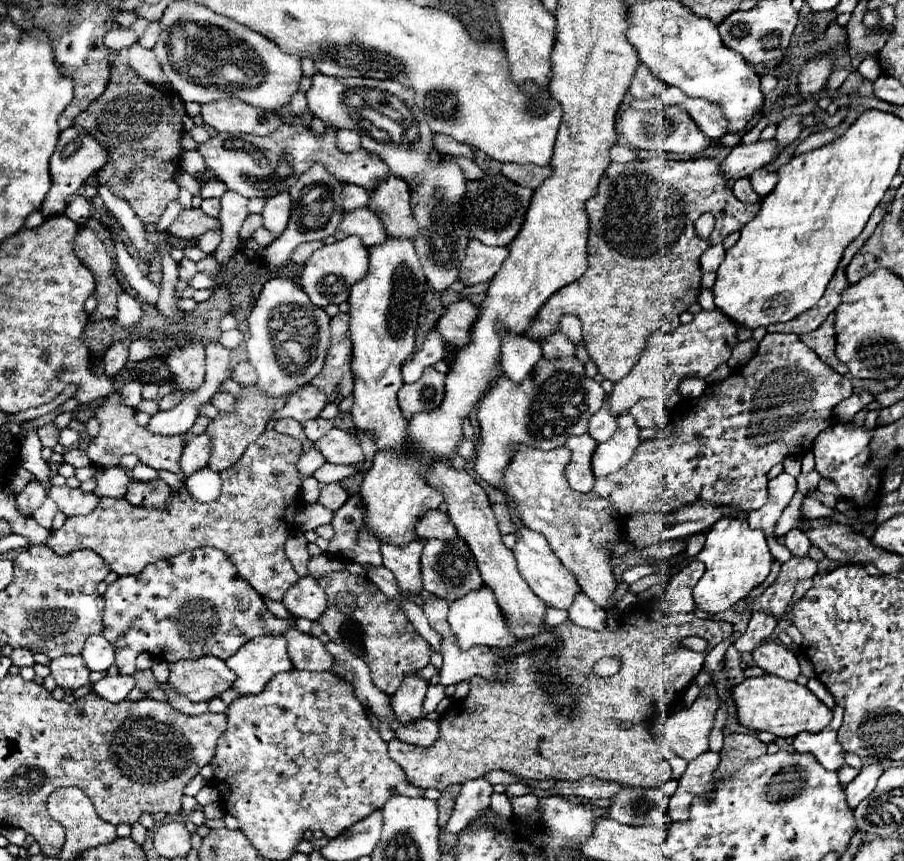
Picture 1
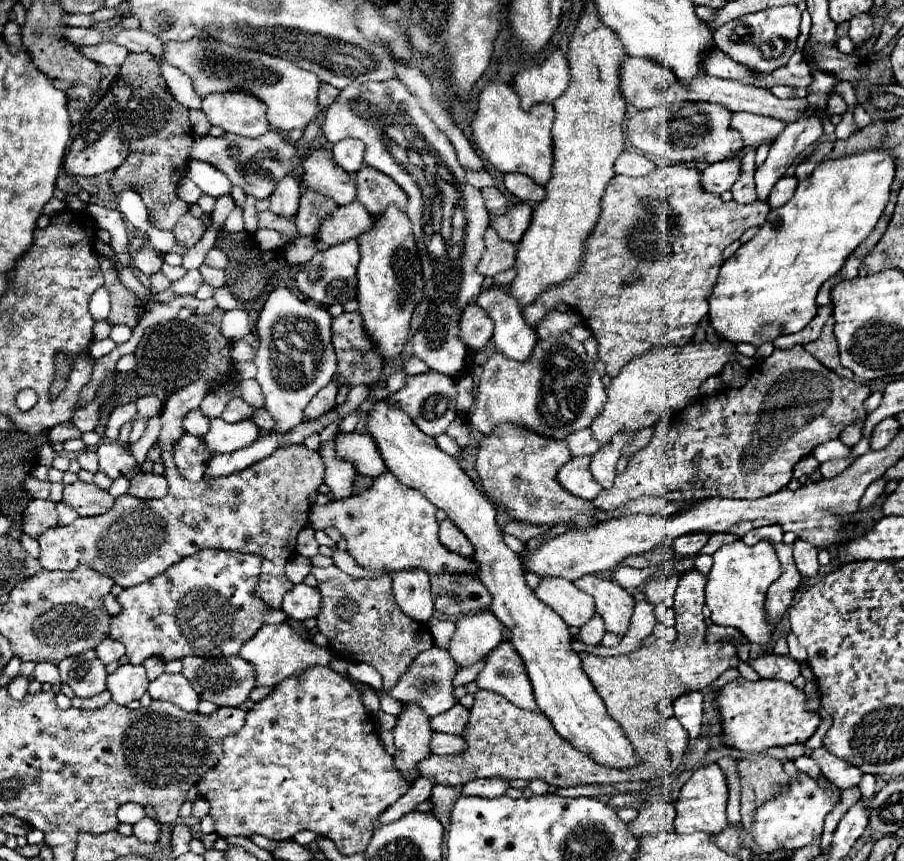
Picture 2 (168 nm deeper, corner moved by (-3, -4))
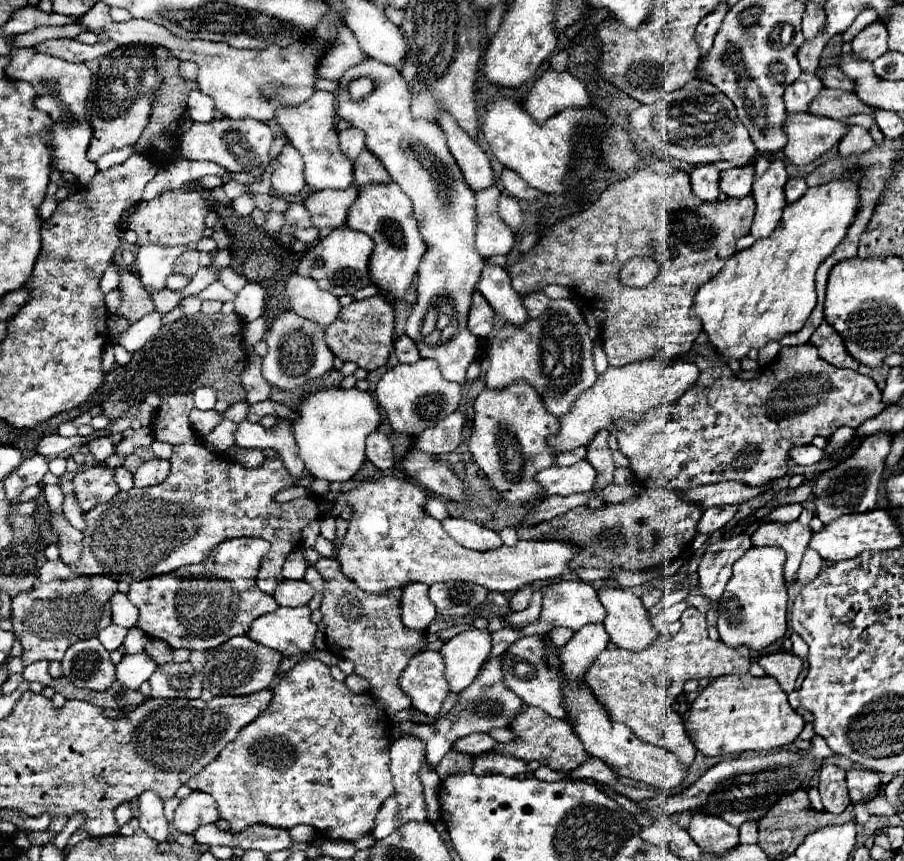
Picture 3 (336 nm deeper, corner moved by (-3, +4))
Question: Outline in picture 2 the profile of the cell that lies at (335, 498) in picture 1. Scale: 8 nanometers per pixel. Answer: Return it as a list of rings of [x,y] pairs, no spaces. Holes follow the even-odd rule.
[[[336,435],[328,443],[322,443],[318,447],[318,453],[326,465],[324,483],[330,487],[334,499],[350,497],[356,469],[354,469],[354,465],[350,465],[348,461],[344,461],[336,455]]]

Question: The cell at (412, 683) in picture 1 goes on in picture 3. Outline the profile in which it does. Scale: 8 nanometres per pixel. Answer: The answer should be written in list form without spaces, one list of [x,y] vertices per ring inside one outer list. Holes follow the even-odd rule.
[[[402,735],[390,745],[390,771],[396,787],[396,801],[400,805],[398,827],[408,821],[426,821],[424,787],[420,783],[420,769],[426,757],[426,743],[414,735]]]

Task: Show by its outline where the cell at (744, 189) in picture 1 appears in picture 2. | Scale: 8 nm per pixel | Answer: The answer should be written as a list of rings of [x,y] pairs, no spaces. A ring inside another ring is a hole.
[[[748,147],[744,157],[742,157],[742,167],[740,167],[740,179],[732,185],[730,193],[736,203],[754,203],[756,191],[754,191],[754,147]]]

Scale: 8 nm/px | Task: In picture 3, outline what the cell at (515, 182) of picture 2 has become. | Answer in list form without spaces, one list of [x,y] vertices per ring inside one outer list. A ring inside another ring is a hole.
[[[504,169],[502,171],[502,185],[504,191],[508,191],[512,197],[516,199],[538,199],[542,195],[542,191],[530,187],[516,171],[512,169]]]

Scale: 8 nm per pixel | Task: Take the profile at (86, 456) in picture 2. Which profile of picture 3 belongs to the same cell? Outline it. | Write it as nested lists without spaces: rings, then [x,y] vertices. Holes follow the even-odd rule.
[[[98,437],[98,439],[92,439],[88,443],[88,449],[90,449],[90,455],[94,457],[96,463],[102,463],[106,457],[112,455],[112,441],[110,437]]]

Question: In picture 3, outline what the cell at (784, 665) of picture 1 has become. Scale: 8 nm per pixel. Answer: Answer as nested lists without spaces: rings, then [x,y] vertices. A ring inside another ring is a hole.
[[[778,651],[778,653],[758,657],[758,663],[770,677],[778,679],[780,687],[786,693],[790,693],[794,689],[796,679],[802,669],[802,659],[798,655],[788,653],[788,651]]]

